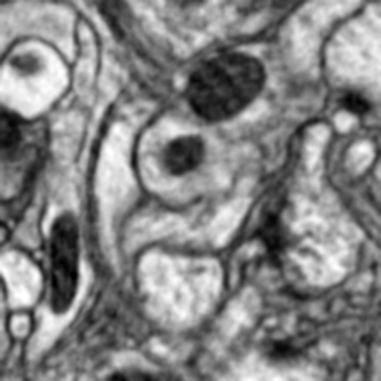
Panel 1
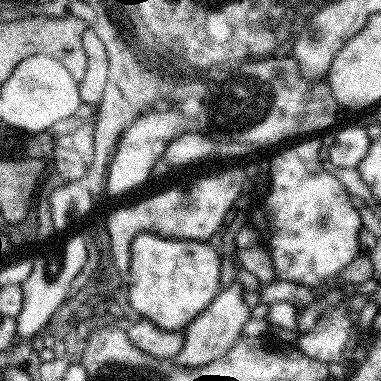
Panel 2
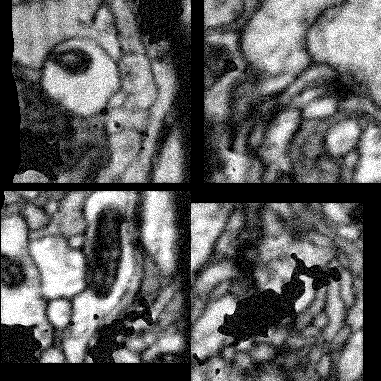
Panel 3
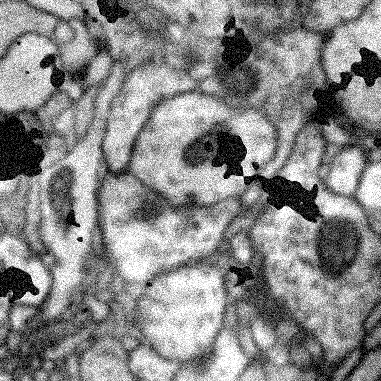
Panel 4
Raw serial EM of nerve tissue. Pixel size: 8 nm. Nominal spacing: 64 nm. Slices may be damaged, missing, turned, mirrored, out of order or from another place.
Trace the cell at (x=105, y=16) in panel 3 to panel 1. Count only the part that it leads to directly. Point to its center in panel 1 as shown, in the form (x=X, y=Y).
(x=84, y=71)

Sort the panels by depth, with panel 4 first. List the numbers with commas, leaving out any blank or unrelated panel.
4, 2, 1, 3

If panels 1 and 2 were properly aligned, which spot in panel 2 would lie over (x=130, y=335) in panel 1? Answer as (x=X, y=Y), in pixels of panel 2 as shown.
(x=122, y=318)

